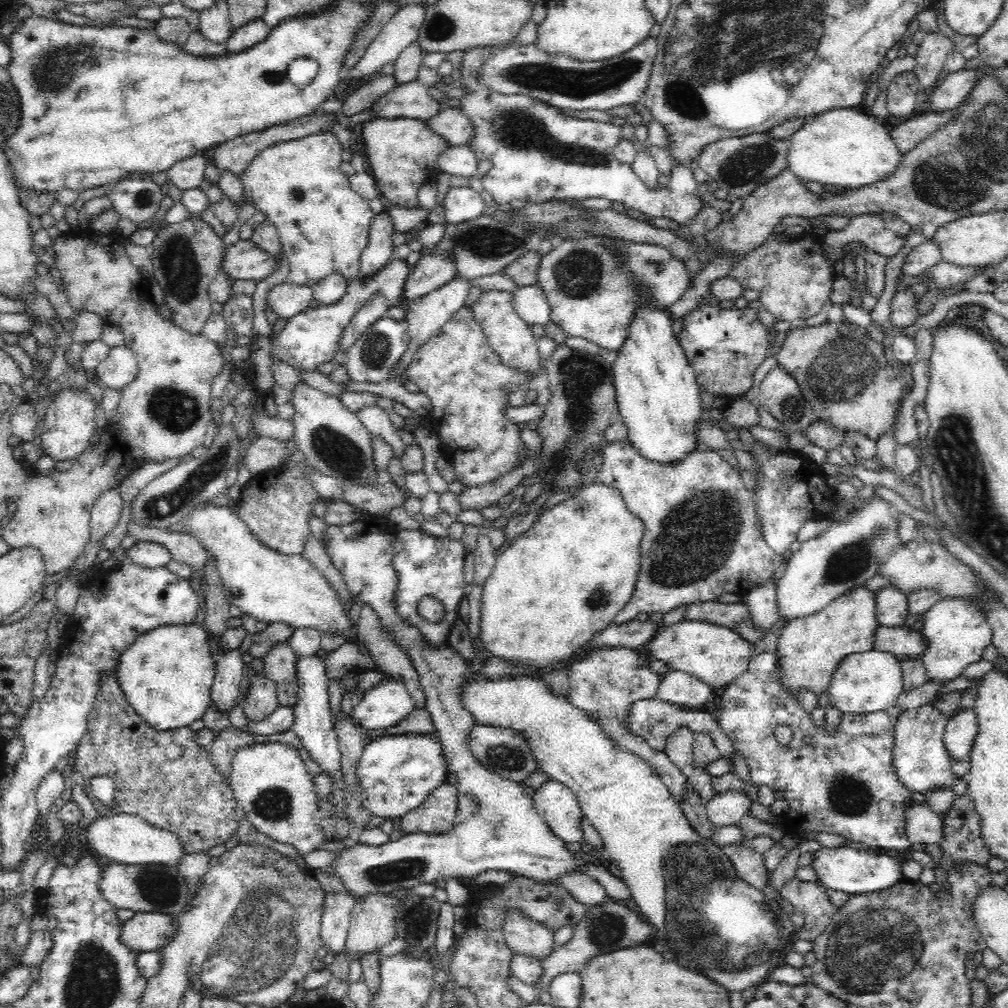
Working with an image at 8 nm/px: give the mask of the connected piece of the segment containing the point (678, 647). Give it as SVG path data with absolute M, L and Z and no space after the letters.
M688 620L659 630L649 643L654 659L664 661L668 669L696 676L716 691L721 691L748 668L755 651L754 643L744 640L737 632L725 626Z

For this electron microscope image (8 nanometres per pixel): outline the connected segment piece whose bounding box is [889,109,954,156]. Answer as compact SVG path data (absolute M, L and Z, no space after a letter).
M954 109L944 111L942 114L916 113L909 118L897 121L889 127L891 139L899 147L899 152L908 154L914 145L920 144L922 140L933 133L953 113Z

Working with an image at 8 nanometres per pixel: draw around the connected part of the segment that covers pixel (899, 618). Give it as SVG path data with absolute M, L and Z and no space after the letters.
M882 587L876 599L876 618L879 626L905 626L907 595L894 587Z

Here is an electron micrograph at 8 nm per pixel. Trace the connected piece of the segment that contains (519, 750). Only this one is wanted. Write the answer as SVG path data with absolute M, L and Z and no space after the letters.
M478 724L470 732L470 735L472 736L470 743L472 743L476 759L482 761L488 769L498 776L520 782L527 779L535 770L539 770L530 745L525 741L523 734L516 732L513 728Z

